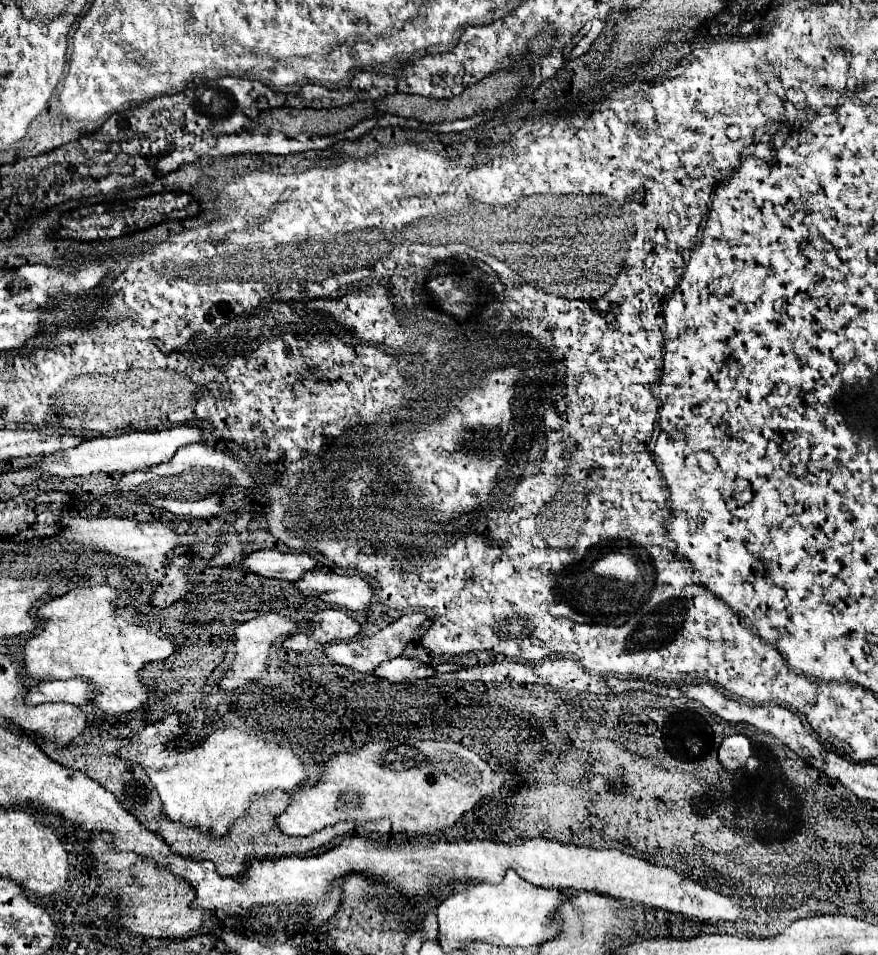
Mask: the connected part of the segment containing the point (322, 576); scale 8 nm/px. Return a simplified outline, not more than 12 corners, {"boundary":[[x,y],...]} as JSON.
{"boundary":[[311,570],[293,586],[347,610],[365,610],[373,590],[359,576]]}

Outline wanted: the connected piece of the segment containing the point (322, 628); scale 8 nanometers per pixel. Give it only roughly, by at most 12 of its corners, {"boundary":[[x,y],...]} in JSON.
{"boundary":[[321,610],[313,638],[333,644],[357,636],[361,626],[343,610]]}

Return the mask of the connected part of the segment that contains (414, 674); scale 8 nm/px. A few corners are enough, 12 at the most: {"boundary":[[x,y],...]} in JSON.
{"boundary":[[409,658],[381,662],[375,676],[391,683],[427,679],[434,667]]}

